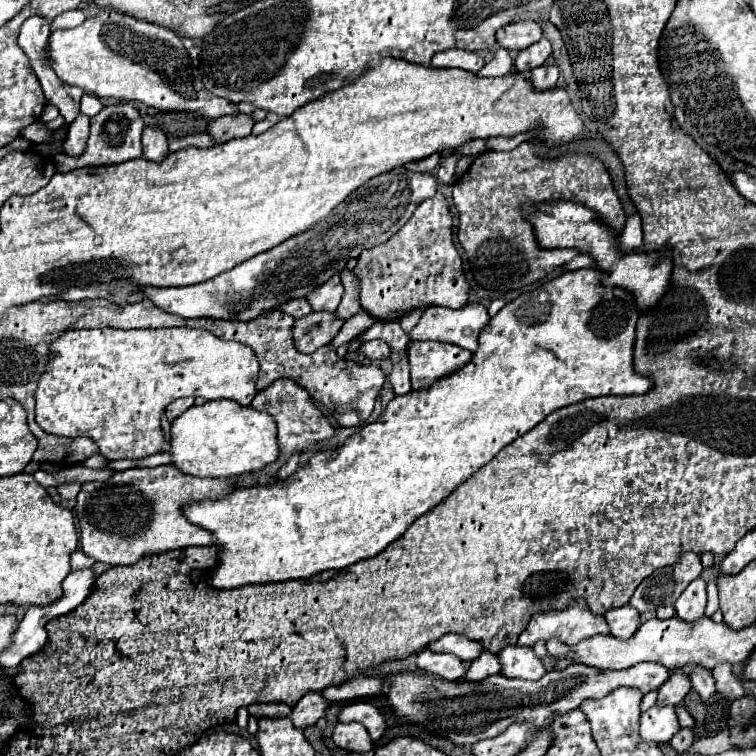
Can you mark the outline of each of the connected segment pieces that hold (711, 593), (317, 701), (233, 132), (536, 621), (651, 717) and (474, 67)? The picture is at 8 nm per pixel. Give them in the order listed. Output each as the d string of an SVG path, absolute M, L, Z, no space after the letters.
M710 581L708 583L708 605L706 605L706 617L712 617L712 613L718 609L718 589L716 589L716 583Z
M306 693L290 709L288 707L282 707L282 715L280 713L266 713L266 711L256 713L254 707L250 707L250 715L258 717L258 719L260 717L268 717L268 719L284 719L284 717L290 717L290 721L292 721L292 725L296 729L306 729L306 727L314 725L324 715L324 709L326 707L328 707L328 701L320 693Z
M238 113L238 115L226 115L226 117L220 117L220 119L214 119L210 123L208 133L218 143L224 143L224 141L230 141L234 137L248 137L252 127L254 127L254 119L250 119L244 113Z
M580 601L578 605L564 609L564 611L548 611L548 613L536 613L526 631L518 637L518 645L534 647L538 641L550 641L552 637L558 637L566 645L574 645L582 639L594 637L594 635L606 635L610 633L606 621L602 615L592 615L586 605Z
M650 707L640 717L640 739L650 743L668 743L680 729L674 707Z
M450 49L450 51L436 53L432 57L432 67L458 67L464 71L478 73L482 65L484 65L484 59L478 53L464 51L464 49Z

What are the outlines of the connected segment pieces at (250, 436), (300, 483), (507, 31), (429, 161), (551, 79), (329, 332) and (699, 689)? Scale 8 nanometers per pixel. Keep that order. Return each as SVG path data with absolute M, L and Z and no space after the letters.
M232 399L194 405L172 421L170 429L172 465L192 477L236 477L262 469L278 457L276 425L268 413L244 407Z
M578 269L578 271L566 271L560 277L522 293L508 305L504 305L488 323L488 327L482 331L478 339L478 351L474 353L472 361L464 365L460 371L440 379L440 383L434 383L432 387L410 391L406 395L394 397L382 417L376 423L366 425L362 431L354 433L346 439L346 443L332 453L316 453L304 467L300 467L294 475L290 475L286 481L280 481L274 487L252 487L252 489L238 489L226 499L218 501L206 501L206 503L190 503L186 507L186 517L190 523L196 523L214 535L214 543L224 549L224 555L220 555L220 563L214 569L208 583L216 589L234 589L242 585L252 583L274 583L274 581L290 581L290 579L308 579L312 575L318 575L322 571L330 569L344 569L352 563L358 563L362 559L370 559L384 551L390 543L394 543L404 531L406 525L412 525L418 517L430 513L438 503L442 503L458 485L462 485L470 475L474 475L478 469L482 469L486 463L490 463L506 445L510 445L514 439L528 433L532 427L536 427L542 419L546 419L556 409L574 405L578 401L590 399L590 397L604 397L604 395L638 395L646 393L652 383L634 373L632 369L632 349L634 349L634 331L636 321L640 317L640 311L636 307L636 295L622 287L608 287L602 285L604 273L600 269Z
M530 19L510 23L496 33L498 45L508 51L522 51L532 43L538 43L540 39L542 39L542 29L536 21Z
M430 155L430 157L426 157L426 159L420 159L420 161L414 161L414 163L406 163L404 167L408 169L408 171L434 171L436 167L438 167L438 163L440 163L440 155Z
M542 65L530 73L530 81L534 87L538 87L538 91L554 89L558 81L558 69L552 67L552 73L550 73L550 65Z
M310 313L294 321L292 339L298 351L314 353L318 347L328 345L340 327L342 321L334 313Z
M698 667L698 669L694 671L694 675L690 677L690 681L692 681L692 687L696 689L696 693L698 693L704 701L712 699L712 697L718 693L712 675L710 675L708 669L704 669L704 667Z

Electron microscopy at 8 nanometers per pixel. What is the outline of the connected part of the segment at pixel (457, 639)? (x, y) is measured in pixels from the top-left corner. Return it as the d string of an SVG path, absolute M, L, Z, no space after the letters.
M448 633L448 635L440 637L438 641L432 641L428 645L428 649L436 651L436 653L452 653L458 659L462 659L464 663L472 663L484 651L482 643L468 639L464 635L458 635L458 633Z

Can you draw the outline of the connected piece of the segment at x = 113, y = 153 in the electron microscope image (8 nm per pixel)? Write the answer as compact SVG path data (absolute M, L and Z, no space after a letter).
M116 103L106 105L98 115L90 119L90 137L86 141L86 149L78 157L68 157L66 153L58 153L54 157L54 165L58 167L58 173L68 173L78 167L98 167L98 165L118 165L136 157L142 157L140 137L144 131L144 123L138 115L138 111L130 103Z

